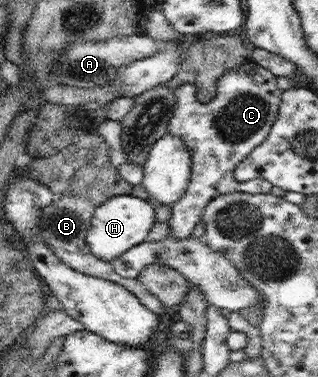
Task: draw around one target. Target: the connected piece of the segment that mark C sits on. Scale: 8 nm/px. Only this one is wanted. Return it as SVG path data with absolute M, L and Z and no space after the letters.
M252 59L237 68L223 72L216 82L217 94L206 104L197 99L195 84L185 83L175 91L175 110L168 132L179 137L192 156L192 174L183 197L172 206L169 236L182 240L191 238L191 232L201 222L203 209L219 194L243 192L269 194L272 185L264 179L238 182L233 173L252 150L267 138L277 120L282 90L277 87L277 77Z

